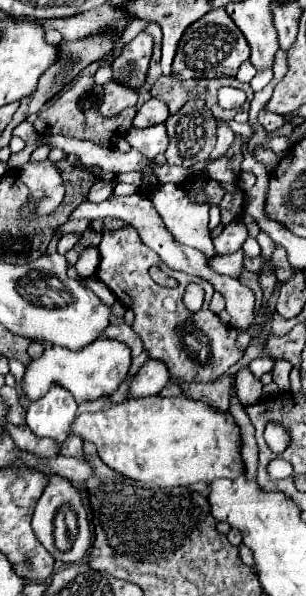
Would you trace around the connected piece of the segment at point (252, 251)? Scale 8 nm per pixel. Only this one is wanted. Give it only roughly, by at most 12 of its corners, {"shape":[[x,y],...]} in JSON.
{"shape":[[255,237],[243,243],[245,259],[261,255],[261,247]]}

